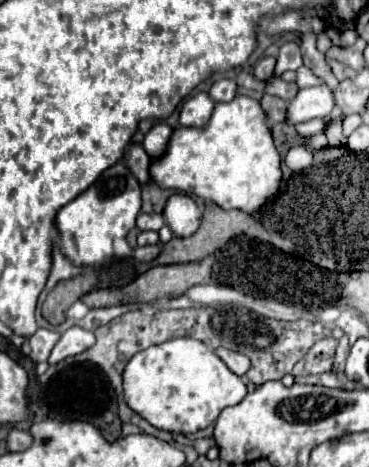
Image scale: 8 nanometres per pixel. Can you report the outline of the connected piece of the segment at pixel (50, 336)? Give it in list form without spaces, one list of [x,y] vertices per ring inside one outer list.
[[[38,328],[32,336],[30,336],[30,346],[32,346],[32,354],[30,358],[34,362],[46,362],[54,344],[60,340],[60,334],[54,330],[46,330],[46,328]]]

